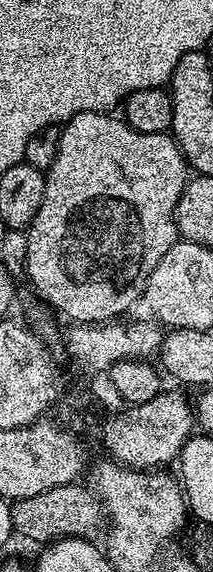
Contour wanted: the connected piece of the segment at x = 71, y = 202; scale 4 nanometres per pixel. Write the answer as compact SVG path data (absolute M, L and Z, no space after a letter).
M84 111L79 113L61 127L59 137L59 153L55 153L55 161L49 166L45 176L45 192L43 205L39 205L39 213L33 224L27 229L27 257L23 275L29 278L31 286L45 303L50 303L55 310L67 318L73 319L77 325L104 325L116 320L124 311L129 311L144 296L148 275L159 265L161 258L174 243L178 242L177 202L183 193L185 184L191 178L191 168L186 163L183 153L177 148L177 142L169 133L139 133L130 127L124 118L112 119L112 114L103 111Z

